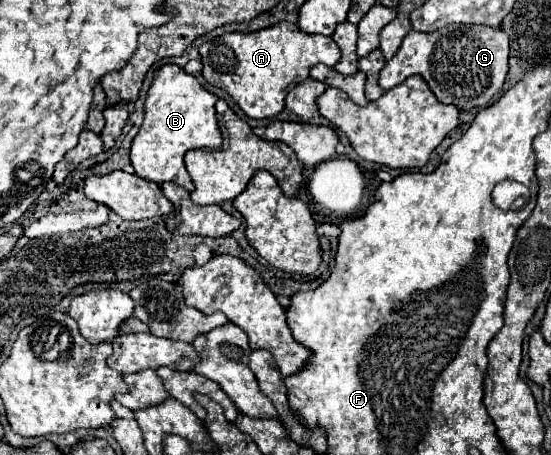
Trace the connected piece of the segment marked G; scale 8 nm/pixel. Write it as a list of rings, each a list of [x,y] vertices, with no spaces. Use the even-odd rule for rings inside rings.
[[[451,25],[435,33],[409,31],[397,55],[385,63],[379,85],[387,91],[411,75],[421,75],[441,103],[451,103],[457,109],[485,107],[505,83],[507,57],[509,39],[499,27]]]

